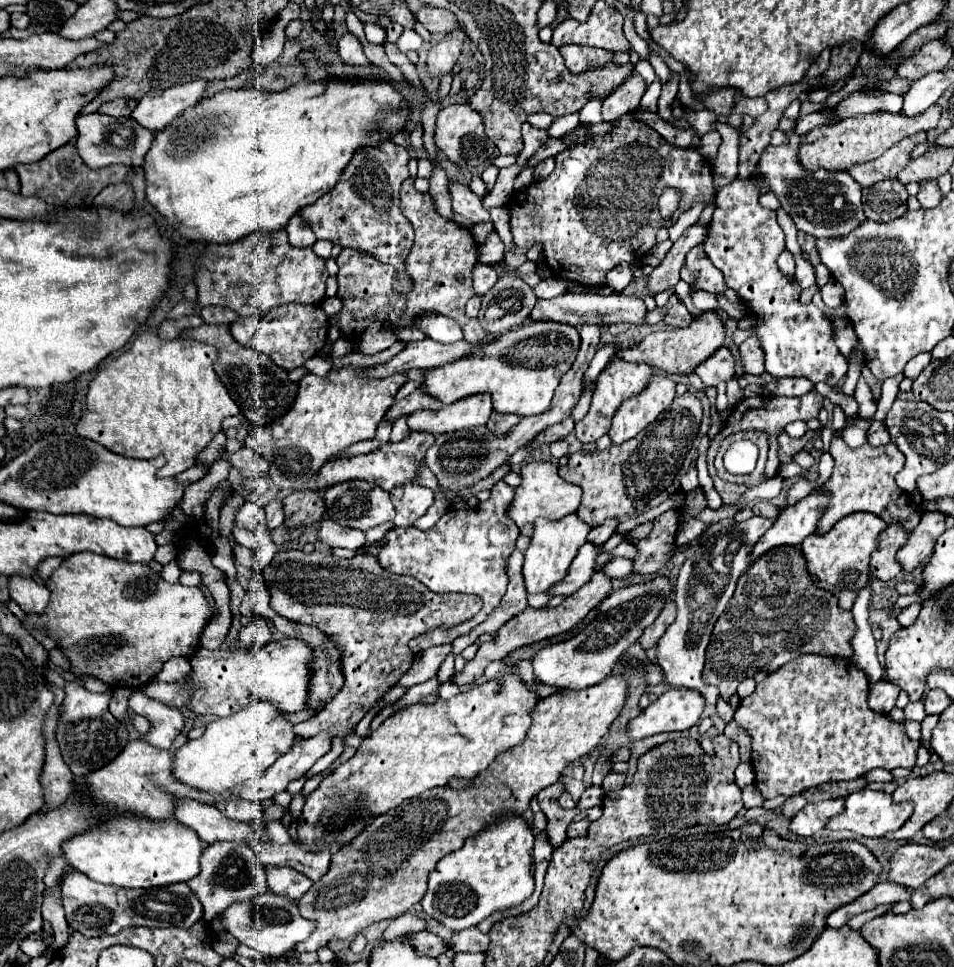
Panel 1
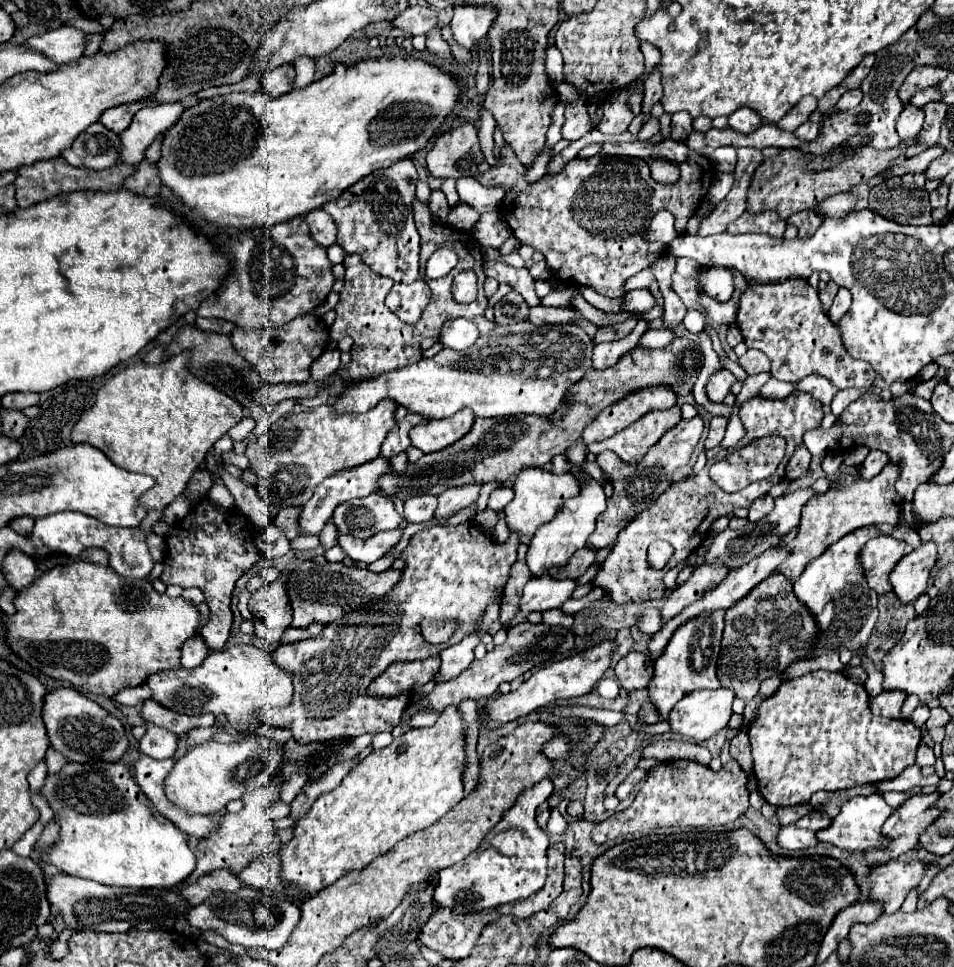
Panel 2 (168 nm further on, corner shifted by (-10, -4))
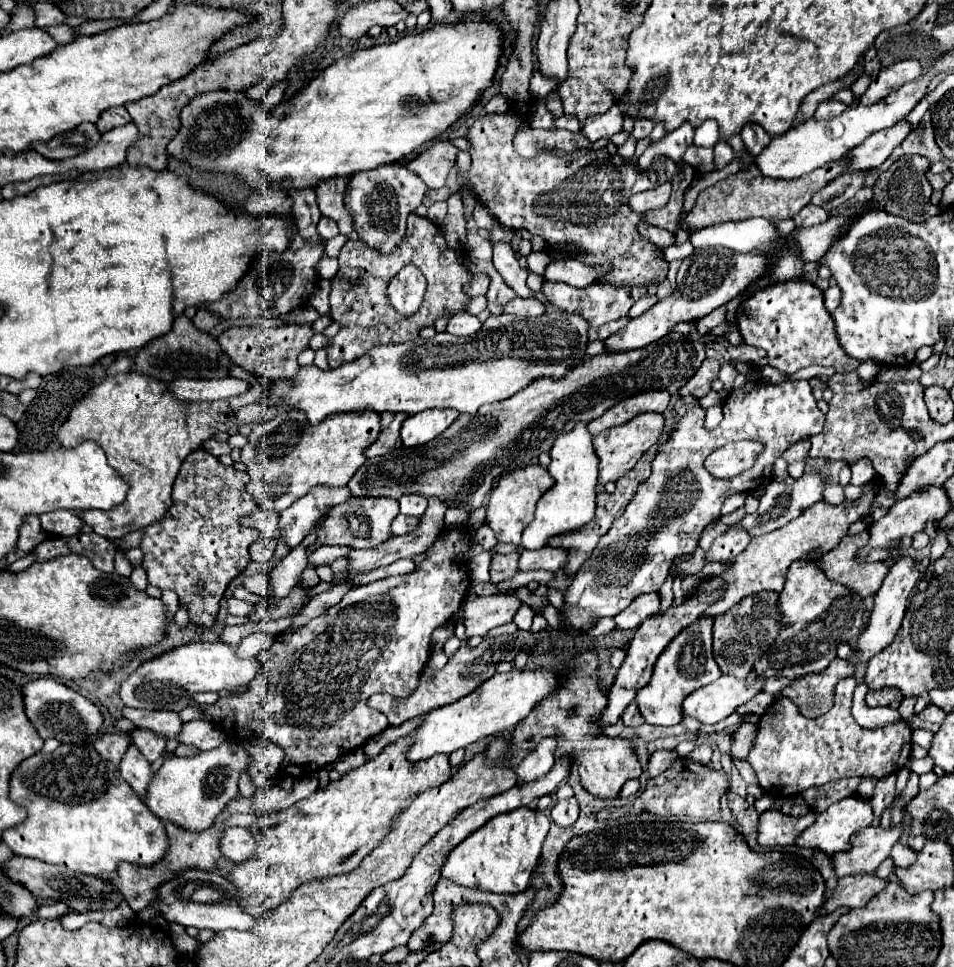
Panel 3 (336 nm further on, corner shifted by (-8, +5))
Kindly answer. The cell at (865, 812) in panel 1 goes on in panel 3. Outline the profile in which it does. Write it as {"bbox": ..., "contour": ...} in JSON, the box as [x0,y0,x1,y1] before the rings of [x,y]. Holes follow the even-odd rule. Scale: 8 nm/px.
{"bbox":[794,796,874,854],"contour":[[[854,796],[844,798],[844,800],[836,802],[836,804],[830,804],[826,808],[826,812],[816,812],[814,816],[816,816],[816,822],[810,828],[806,828],[802,834],[798,834],[798,840],[794,840],[794,844],[800,846],[800,848],[810,848],[810,850],[816,850],[818,848],[824,854],[836,854],[836,852],[846,850],[846,846],[850,844],[852,834],[856,830],[860,830],[860,828],[870,826],[872,820],[874,820],[870,802],[858,800]]]}

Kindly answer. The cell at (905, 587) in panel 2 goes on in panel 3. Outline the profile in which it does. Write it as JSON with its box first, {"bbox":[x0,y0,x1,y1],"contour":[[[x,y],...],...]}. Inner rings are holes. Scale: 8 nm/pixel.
{"bbox":[854,558,922,662],"contour":[[[902,558],[902,560],[898,560],[890,568],[890,572],[886,574],[880,590],[874,594],[874,606],[872,606],[868,624],[864,626],[864,630],[858,636],[856,646],[854,646],[854,650],[858,652],[858,660],[860,662],[868,662],[874,654],[882,652],[886,646],[890,646],[890,642],[894,642],[894,638],[896,638],[896,634],[900,630],[902,618],[904,618],[904,610],[906,610],[906,604],[908,604],[908,596],[910,596],[912,588],[916,586],[916,582],[920,578],[922,576],[920,576],[918,568],[914,566],[914,560],[910,560],[910,558]]]}

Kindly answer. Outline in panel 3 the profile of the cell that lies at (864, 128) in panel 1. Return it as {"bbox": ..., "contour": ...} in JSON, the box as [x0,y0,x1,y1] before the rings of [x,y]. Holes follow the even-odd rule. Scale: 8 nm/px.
{"bbox":[686,160,846,230],"contour":[[[838,160],[838,162],[830,162],[810,174],[804,174],[800,178],[794,180],[774,180],[774,178],[764,178],[754,166],[748,168],[748,172],[738,172],[726,180],[716,182],[714,186],[706,188],[704,192],[700,192],[694,210],[688,214],[686,224],[688,230],[700,230],[702,226],[714,226],[714,224],[722,224],[722,222],[738,222],[738,220],[748,220],[748,218],[766,218],[774,224],[778,224],[780,220],[786,218],[794,218],[808,202],[810,198],[822,190],[828,182],[832,182],[838,174],[842,174],[842,170],[846,170],[846,162]]]}

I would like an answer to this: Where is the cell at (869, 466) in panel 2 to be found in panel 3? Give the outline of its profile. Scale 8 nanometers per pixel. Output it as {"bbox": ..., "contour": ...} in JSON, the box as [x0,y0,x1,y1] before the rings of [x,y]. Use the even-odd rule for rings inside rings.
{"bbox":[850,460,874,486],"contour":[[[868,460],[856,462],[850,470],[852,470],[850,484],[854,484],[854,486],[864,486],[864,482],[870,482],[874,478],[874,468],[870,466]]]}

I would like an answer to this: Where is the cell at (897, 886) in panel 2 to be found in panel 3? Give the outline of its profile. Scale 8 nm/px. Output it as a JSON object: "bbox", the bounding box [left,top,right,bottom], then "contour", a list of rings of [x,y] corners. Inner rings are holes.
{"bbox":[832,874,888,908],"contour":[[[874,874],[838,878],[838,888],[832,896],[832,904],[846,908],[862,908],[870,902],[872,896],[884,890],[886,884],[888,880],[880,880]]]}

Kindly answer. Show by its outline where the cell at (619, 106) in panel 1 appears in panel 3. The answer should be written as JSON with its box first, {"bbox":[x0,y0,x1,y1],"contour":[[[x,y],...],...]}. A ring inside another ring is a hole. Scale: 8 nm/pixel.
{"bbox":[582,106,622,142],"contour":[[[612,106],[602,116],[586,118],[586,122],[582,126],[582,134],[590,142],[596,142],[600,138],[610,138],[612,134],[616,134],[620,130],[622,130],[622,114],[620,114],[618,106]]]}

